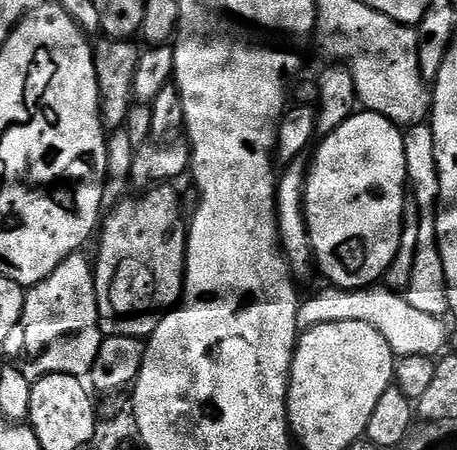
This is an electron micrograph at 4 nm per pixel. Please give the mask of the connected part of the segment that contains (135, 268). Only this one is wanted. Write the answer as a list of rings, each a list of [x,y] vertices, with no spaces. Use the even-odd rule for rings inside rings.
[[[155,185],[139,195],[139,199],[126,197],[115,202],[97,236],[98,256],[93,256],[92,266],[103,336],[150,336],[163,315],[177,307],[184,294],[188,227],[177,190],[170,185]]]

